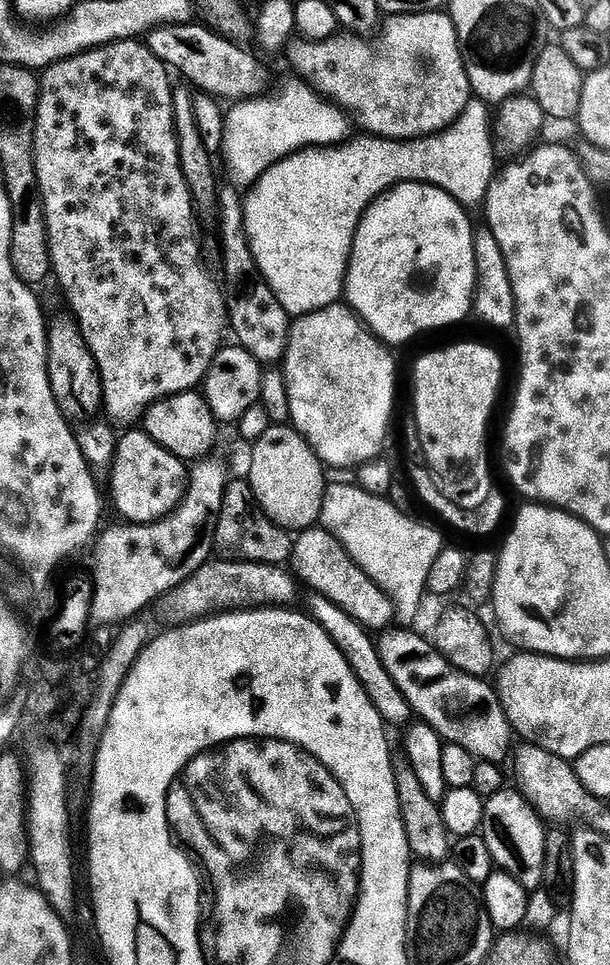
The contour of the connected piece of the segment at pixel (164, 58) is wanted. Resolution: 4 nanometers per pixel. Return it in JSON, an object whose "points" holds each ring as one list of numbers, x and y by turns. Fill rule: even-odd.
{"points":[[199,22,190,24,163,24,147,33,148,48,173,73,181,72,183,79,193,89,221,96,227,102,250,100,254,96,265,95,264,68,248,52,243,52,239,43,219,31,211,32],[201,88,201,90,200,90]]}

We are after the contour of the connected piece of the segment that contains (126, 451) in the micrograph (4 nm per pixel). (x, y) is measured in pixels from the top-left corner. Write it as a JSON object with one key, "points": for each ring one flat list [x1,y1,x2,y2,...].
{"points":[[143,430,128,432,117,439,116,456,113,458,110,483,112,500,129,524,152,524,169,516,184,499,188,490,190,472,185,461,179,460]]}

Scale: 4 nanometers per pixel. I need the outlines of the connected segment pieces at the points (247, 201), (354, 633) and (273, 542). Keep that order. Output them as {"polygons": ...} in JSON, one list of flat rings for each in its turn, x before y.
{"polygons":[[[371,134,361,137,361,140,352,138,339,146,306,148,287,156,270,166,244,196,244,225,256,265,289,317,299,318,329,308,344,296,348,257,352,254,356,228,368,211,368,205,397,185,392,176,388,176,392,168,384,168,384,164,392,164,392,152,384,152,384,148,392,148,392,140]],[[309,591,307,595,307,615,318,621,322,630,326,630,328,637,338,646,338,650,342,650,342,654,348,659,349,666,354,670,356,677,360,679,361,686,364,687,366,694,371,698,372,705,380,712,380,717,389,725,407,725,409,720,407,720,406,714,414,713,406,702,402,690,398,690,398,686,394,686,394,678,390,678,390,674,386,672,386,666,382,664,380,649,373,633,363,624,359,624,350,614,346,614,346,610,342,610,334,602,330,602,330,598,314,591]],[[233,479,228,485,224,495,224,505,220,515,214,521,214,532,216,528,216,548,221,557,226,561,244,561,246,563,262,563,287,565,292,559,292,546,294,543,293,533,287,532,285,528,279,528,269,516,258,506,254,498,252,488,247,479]]]}

